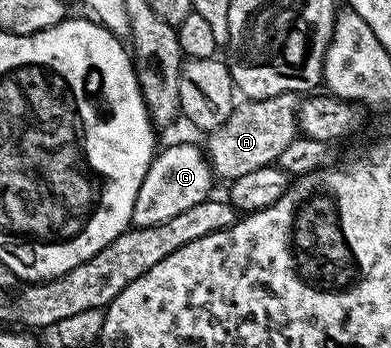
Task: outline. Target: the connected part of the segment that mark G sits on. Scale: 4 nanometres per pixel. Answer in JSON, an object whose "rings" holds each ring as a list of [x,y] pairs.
{"rings":[[[174,143],[155,154],[154,160],[150,163],[148,173],[140,185],[140,193],[136,193],[136,201],[132,205],[131,224],[135,227],[151,227],[160,225],[164,221],[172,221],[179,213],[184,213],[191,205],[200,205],[211,194],[210,186],[216,183],[216,176],[210,170],[210,160],[207,159],[205,150],[194,143]]]}

